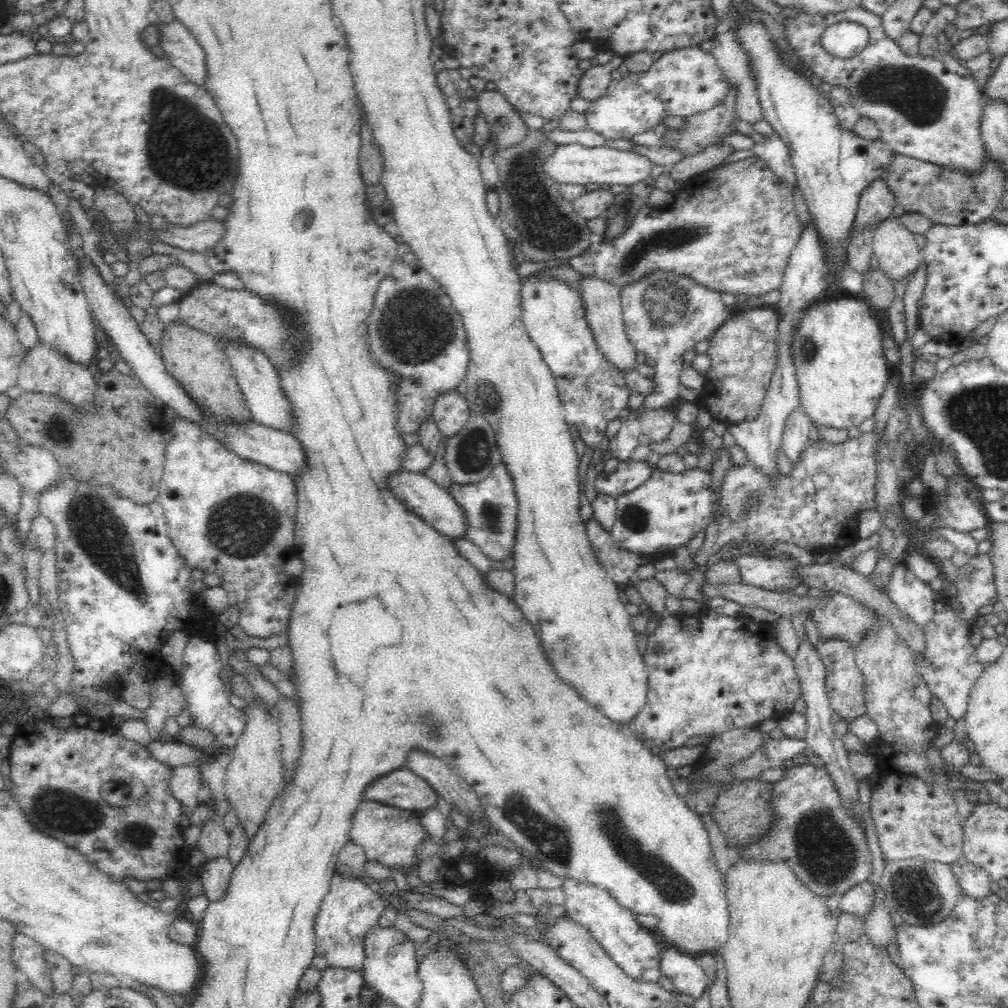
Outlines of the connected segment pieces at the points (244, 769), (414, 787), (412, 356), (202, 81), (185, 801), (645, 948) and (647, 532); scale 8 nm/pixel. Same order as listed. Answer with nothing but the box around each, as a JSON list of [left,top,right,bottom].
[[224,703,286,846],[363,767,437,811],[367,242,470,434],[157,22,208,88],[169,764,201,829],[561,878,662,983],[611,468,714,555]]

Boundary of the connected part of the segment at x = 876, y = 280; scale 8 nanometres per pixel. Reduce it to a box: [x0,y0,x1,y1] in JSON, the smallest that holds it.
[858,268,895,310]

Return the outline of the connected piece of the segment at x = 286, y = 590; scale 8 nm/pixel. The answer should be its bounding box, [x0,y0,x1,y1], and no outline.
[156,414,298,639]

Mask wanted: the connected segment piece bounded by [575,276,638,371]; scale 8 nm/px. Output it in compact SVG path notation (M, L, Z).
M584 276L575 283L581 296L588 326L606 360L609 360L610 364L614 365L620 371L632 367L635 368L636 364L638 364L636 363L637 352L632 348L625 333L620 296L621 288L607 280L593 276Z

